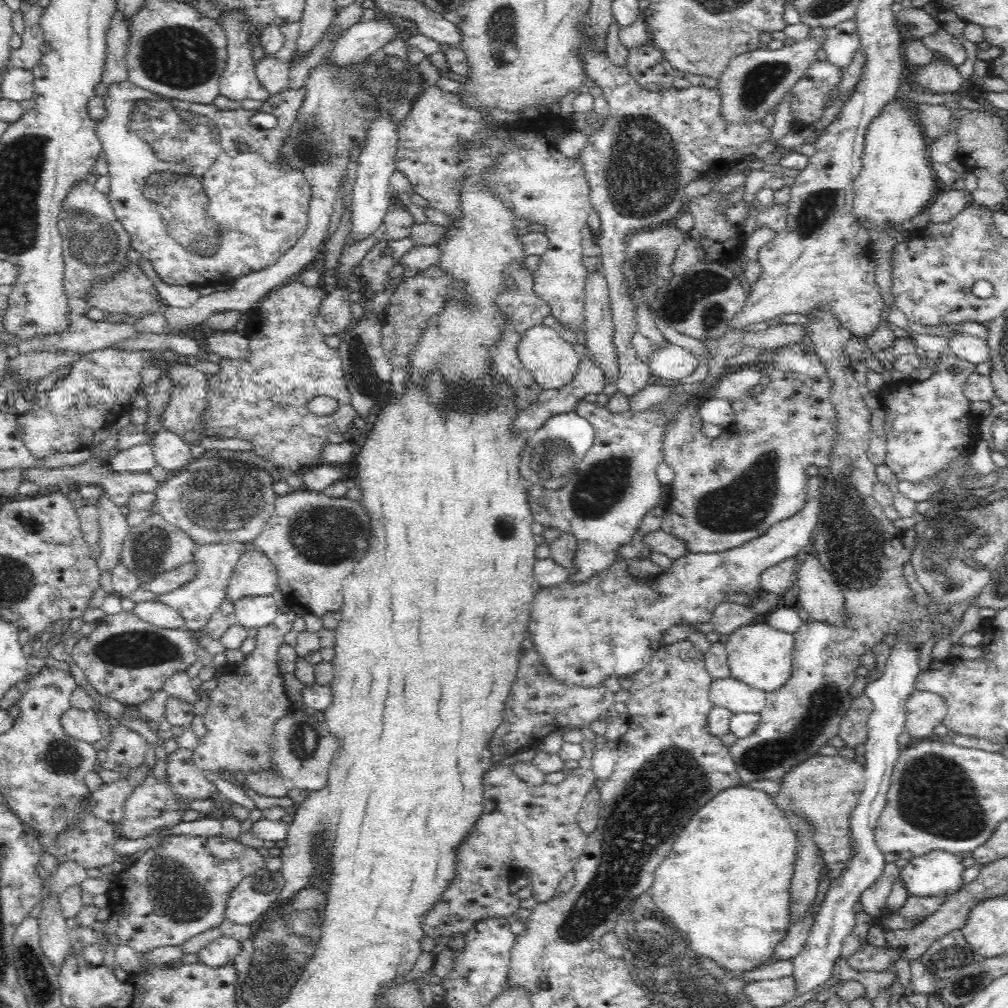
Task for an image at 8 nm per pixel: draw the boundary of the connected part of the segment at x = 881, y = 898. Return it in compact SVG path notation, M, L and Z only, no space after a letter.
M886 864L884 874L876 882L870 884L868 890L860 894L859 901L863 904L863 911L871 917L881 917L892 885L899 876L898 872L895 865Z

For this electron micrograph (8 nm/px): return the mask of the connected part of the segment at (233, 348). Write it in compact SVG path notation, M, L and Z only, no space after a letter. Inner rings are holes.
M229 331L226 333L214 333L205 337L208 352L230 360L248 360L250 355L249 343L246 335Z

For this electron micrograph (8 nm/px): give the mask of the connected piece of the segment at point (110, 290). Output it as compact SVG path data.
M131 262L110 282L93 283L89 294L84 298L90 308L99 308L105 312L119 312L126 314L127 320L143 318L146 314L160 311L165 313L168 305L164 303L158 291L154 289L152 281L144 274L143 270Z

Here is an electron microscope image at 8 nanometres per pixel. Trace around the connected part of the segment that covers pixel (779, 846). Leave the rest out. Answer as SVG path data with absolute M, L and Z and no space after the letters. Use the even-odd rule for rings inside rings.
M745 786L730 787L714 795L700 810L690 818L690 822L679 832L676 842L666 860L662 859L654 871L654 878L649 888L649 895L654 904L662 911L664 916L670 918L675 924L675 931L687 937L691 950L710 958L729 972L746 972L769 962L774 954L775 946L786 936L789 922L790 897L786 898L786 886L790 886L790 874L793 875L795 854L797 849L797 834L786 815L775 805L773 797L760 789L751 789Z

